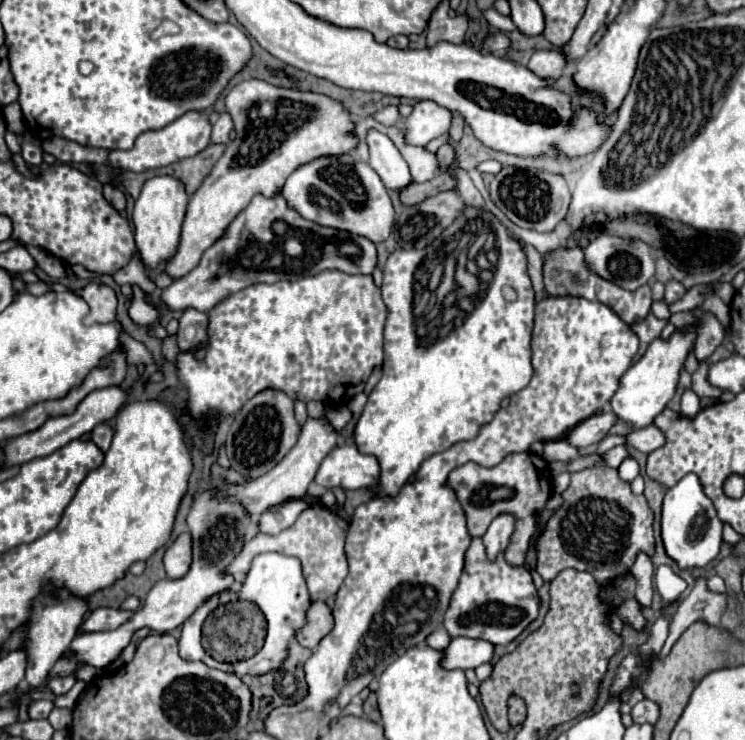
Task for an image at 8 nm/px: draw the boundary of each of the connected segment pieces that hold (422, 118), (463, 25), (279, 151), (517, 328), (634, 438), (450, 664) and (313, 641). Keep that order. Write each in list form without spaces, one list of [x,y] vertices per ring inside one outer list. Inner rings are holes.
[[[432,100],[416,102],[412,114],[406,118],[406,142],[426,146],[430,140],[448,132],[452,118],[454,112]]]
[[[458,14],[454,18],[440,18],[438,24],[428,24],[428,48],[446,40],[452,44],[462,44],[470,18],[466,14]]]
[[[246,80],[228,92],[226,106],[234,120],[236,138],[226,146],[226,152],[202,182],[200,190],[190,196],[178,252],[166,264],[166,272],[172,278],[194,270],[204,250],[226,234],[232,220],[256,194],[274,198],[280,194],[286,178],[302,164],[322,156],[348,154],[358,146],[350,112],[324,94],[280,88],[264,80]]]
[[[466,206],[466,208],[464,208],[464,214],[460,214],[460,218],[456,218],[456,222],[452,224],[452,228],[450,228],[450,230],[444,230],[444,234],[442,234],[440,238],[436,238],[436,242],[432,242],[432,246],[426,246],[424,250],[396,250],[396,252],[390,254],[390,258],[388,258],[388,262],[386,262],[386,268],[384,268],[382,300],[384,300],[384,304],[386,304],[386,308],[388,308],[388,318],[386,318],[386,328],[384,328],[384,366],[382,366],[384,372],[382,372],[382,378],[380,378],[380,382],[376,384],[376,388],[370,392],[368,402],[366,402],[366,406],[364,406],[362,414],[360,414],[360,418],[356,420],[356,426],[354,426],[354,444],[356,444],[356,448],[358,448],[362,454],[372,454],[372,456],[376,456],[376,460],[378,460],[378,464],[380,464],[380,478],[378,478],[378,484],[374,486],[374,496],[376,496],[376,498],[386,498],[386,496],[394,498],[394,496],[400,492],[400,488],[406,484],[406,480],[420,468],[420,464],[422,464],[424,460],[428,460],[430,456],[434,456],[434,454],[438,454],[438,452],[448,450],[452,444],[456,444],[456,442],[460,442],[460,440],[474,438],[478,426],[492,420],[492,414],[496,414],[496,410],[500,408],[502,398],[512,396],[512,394],[516,394],[518,390],[522,390],[524,386],[528,386],[530,376],[532,376],[532,364],[530,364],[530,356],[532,356],[532,352],[530,352],[530,336],[532,336],[532,326],[534,326],[534,306],[536,306],[536,302],[534,302],[532,282],[530,282],[530,276],[528,276],[528,272],[526,272],[526,254],[522,252],[522,248],[518,246],[518,242],[512,238],[512,234],[508,234],[506,228],[498,222],[496,216],[492,216],[492,214],[484,212],[484,210],[478,210],[478,208],[474,208],[474,206]],[[472,212],[482,212],[482,214],[486,214],[486,218],[480,218],[480,222],[482,222],[480,226],[488,226],[488,230],[494,232],[496,250],[498,250],[498,260],[496,260],[496,264],[494,264],[492,280],[488,282],[488,286],[484,286],[484,288],[480,288],[480,290],[464,292],[462,288],[458,290],[456,280],[452,278],[452,284],[446,288],[446,294],[448,294],[448,296],[446,296],[446,294],[440,292],[440,284],[442,284],[442,278],[444,278],[444,274],[446,274],[446,268],[442,270],[442,276],[440,276],[440,278],[434,276],[434,270],[436,270],[436,266],[440,266],[440,264],[446,266],[446,260],[448,260],[448,254],[446,254],[448,250],[446,250],[446,248],[450,248],[450,246],[446,246],[446,244],[450,244],[450,240],[460,240],[460,238],[474,236],[472,232],[476,232],[474,228],[478,228],[478,226],[476,226],[474,222],[470,222],[470,220],[472,220],[472,218],[470,218]],[[504,286],[510,286],[510,288],[516,292],[516,300],[506,300],[506,298],[504,298],[504,292],[502,292]]]
[[[656,426],[646,428],[634,428],[626,434],[626,446],[632,446],[644,454],[660,448],[664,444],[664,434]]]
[[[452,638],[448,648],[444,648],[444,656],[440,666],[444,670],[468,670],[476,668],[484,662],[490,662],[494,646],[484,640],[474,638]]]
[[[312,602],[312,606],[306,612],[306,624],[296,632],[296,640],[306,646],[314,648],[318,646],[320,638],[332,630],[332,612],[324,602]]]

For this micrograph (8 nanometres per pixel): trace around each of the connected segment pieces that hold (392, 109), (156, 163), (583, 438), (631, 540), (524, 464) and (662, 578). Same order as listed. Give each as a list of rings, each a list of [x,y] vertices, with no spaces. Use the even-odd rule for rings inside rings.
[[[386,106],[386,108],[382,108],[380,112],[376,112],[374,114],[374,118],[380,122],[380,124],[384,124],[384,126],[394,126],[396,124],[396,120],[398,120],[398,106]]]
[[[188,112],[160,130],[148,130],[148,132],[140,134],[136,138],[136,144],[132,150],[110,152],[108,162],[112,166],[132,170],[132,172],[162,168],[162,166],[168,166],[172,162],[178,162],[182,158],[190,158],[190,156],[196,156],[198,152],[202,152],[210,144],[210,132],[212,132],[212,126],[202,112]]]
[[[602,412],[602,414],[594,414],[586,420],[582,420],[580,424],[576,424],[566,436],[564,440],[574,446],[574,448],[586,448],[592,444],[598,444],[602,438],[608,436],[610,428],[616,424],[616,414],[614,412]]]
[[[596,466],[574,472],[570,486],[562,492],[562,506],[554,510],[534,542],[538,556],[536,572],[546,584],[566,568],[596,574],[596,580],[602,584],[610,582],[630,570],[640,550],[648,556],[654,554],[652,522],[654,514],[646,498],[634,496],[614,468]]]
[[[512,452],[500,464],[496,464],[492,468],[484,468],[474,462],[458,466],[448,474],[448,480],[446,480],[446,486],[454,490],[458,502],[462,504],[462,510],[468,520],[470,536],[482,536],[486,532],[486,528],[490,526],[490,522],[502,512],[510,512],[516,516],[516,530],[514,530],[510,546],[508,546],[508,552],[516,554],[516,560],[514,560],[514,556],[508,556],[508,562],[514,566],[522,566],[524,554],[528,552],[532,536],[536,534],[534,512],[542,510],[542,506],[550,494],[548,484],[544,488],[542,468],[538,468],[538,466],[540,464],[528,452]]]
[[[660,566],[656,570],[656,588],[666,604],[672,604],[680,598],[680,594],[686,590],[686,582],[672,572],[670,566]]]

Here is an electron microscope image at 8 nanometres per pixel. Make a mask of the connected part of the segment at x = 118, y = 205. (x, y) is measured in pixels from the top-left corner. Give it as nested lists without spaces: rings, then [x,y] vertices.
[[[106,184],[106,186],[104,186],[104,198],[106,198],[118,212],[124,212],[124,208],[126,208],[126,196],[124,196],[124,192],[120,192],[118,188]]]

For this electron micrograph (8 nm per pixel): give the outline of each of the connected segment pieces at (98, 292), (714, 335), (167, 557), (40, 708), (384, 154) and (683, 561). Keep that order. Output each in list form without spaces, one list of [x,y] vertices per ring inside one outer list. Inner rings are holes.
[[[90,282],[76,290],[76,294],[90,306],[90,314],[86,316],[88,324],[108,324],[116,320],[116,292],[110,286]]]
[[[704,312],[698,322],[700,322],[700,328],[698,328],[696,344],[694,344],[694,354],[696,354],[698,362],[704,362],[722,344],[724,328],[716,320],[716,316],[710,312]]]
[[[180,534],[164,552],[164,568],[168,578],[182,578],[188,572],[192,562],[192,544],[190,534]]]
[[[36,700],[28,706],[28,716],[30,718],[48,718],[52,708],[54,708],[54,704],[50,700]]]
[[[376,130],[368,132],[366,138],[370,146],[370,166],[376,170],[380,180],[388,190],[404,190],[412,184],[410,168],[404,162],[402,154],[394,146],[394,142]]]
[[[686,474],[664,496],[662,504],[662,542],[666,554],[678,564],[678,568],[704,568],[718,556],[722,546],[722,520],[718,518],[712,500],[702,492],[696,474]]]

